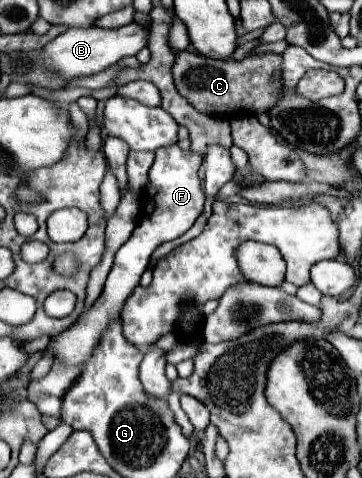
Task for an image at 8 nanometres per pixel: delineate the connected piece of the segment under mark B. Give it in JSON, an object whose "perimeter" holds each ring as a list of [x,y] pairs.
{"perimeter":[[[130,23],[126,27],[118,29],[102,29],[102,27],[72,27],[66,33],[58,35],[50,43],[46,43],[40,51],[34,51],[32,57],[38,61],[44,61],[46,67],[58,71],[62,77],[82,77],[82,75],[94,75],[100,73],[112,65],[116,65],[124,57],[136,55],[140,49],[148,45],[150,33],[146,27],[138,23]]]}

